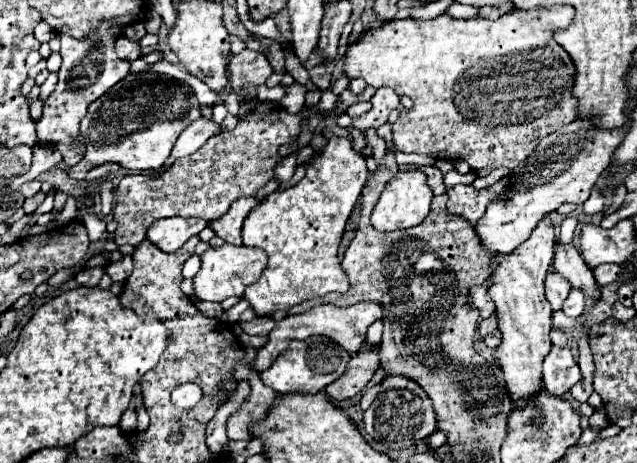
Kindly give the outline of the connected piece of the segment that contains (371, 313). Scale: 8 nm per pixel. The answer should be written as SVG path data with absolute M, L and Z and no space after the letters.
M358 302L358 304L352 304L352 306L346 306L346 308L338 308L338 306L332 306L332 304L326 304L326 306L316 306L304 314L298 314L298 316L286 316L284 320L280 320L272 334L268 334L268 344L258 350L258 356L256 360L252 362L252 368L262 372L266 370L274 358L284 352L290 344L290 340L306 340L310 336L326 336L326 338L332 338L338 346L342 346L348 354L356 354L356 350L360 348L360 344L364 342L366 338L366 330L368 326L382 318L380 314L380 304L376 302Z

